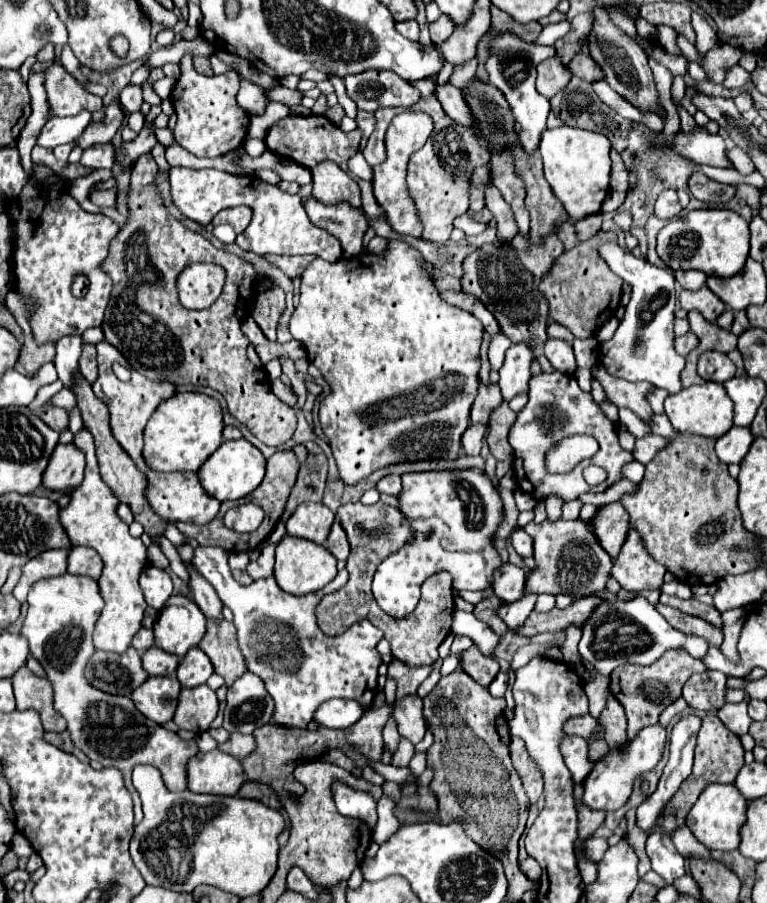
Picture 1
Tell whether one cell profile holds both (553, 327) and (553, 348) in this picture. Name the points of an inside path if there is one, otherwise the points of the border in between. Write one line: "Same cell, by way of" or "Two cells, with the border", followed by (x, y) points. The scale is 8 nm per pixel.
Two cells, with the border (549, 337), (559, 338), (568, 341), (572, 344)

